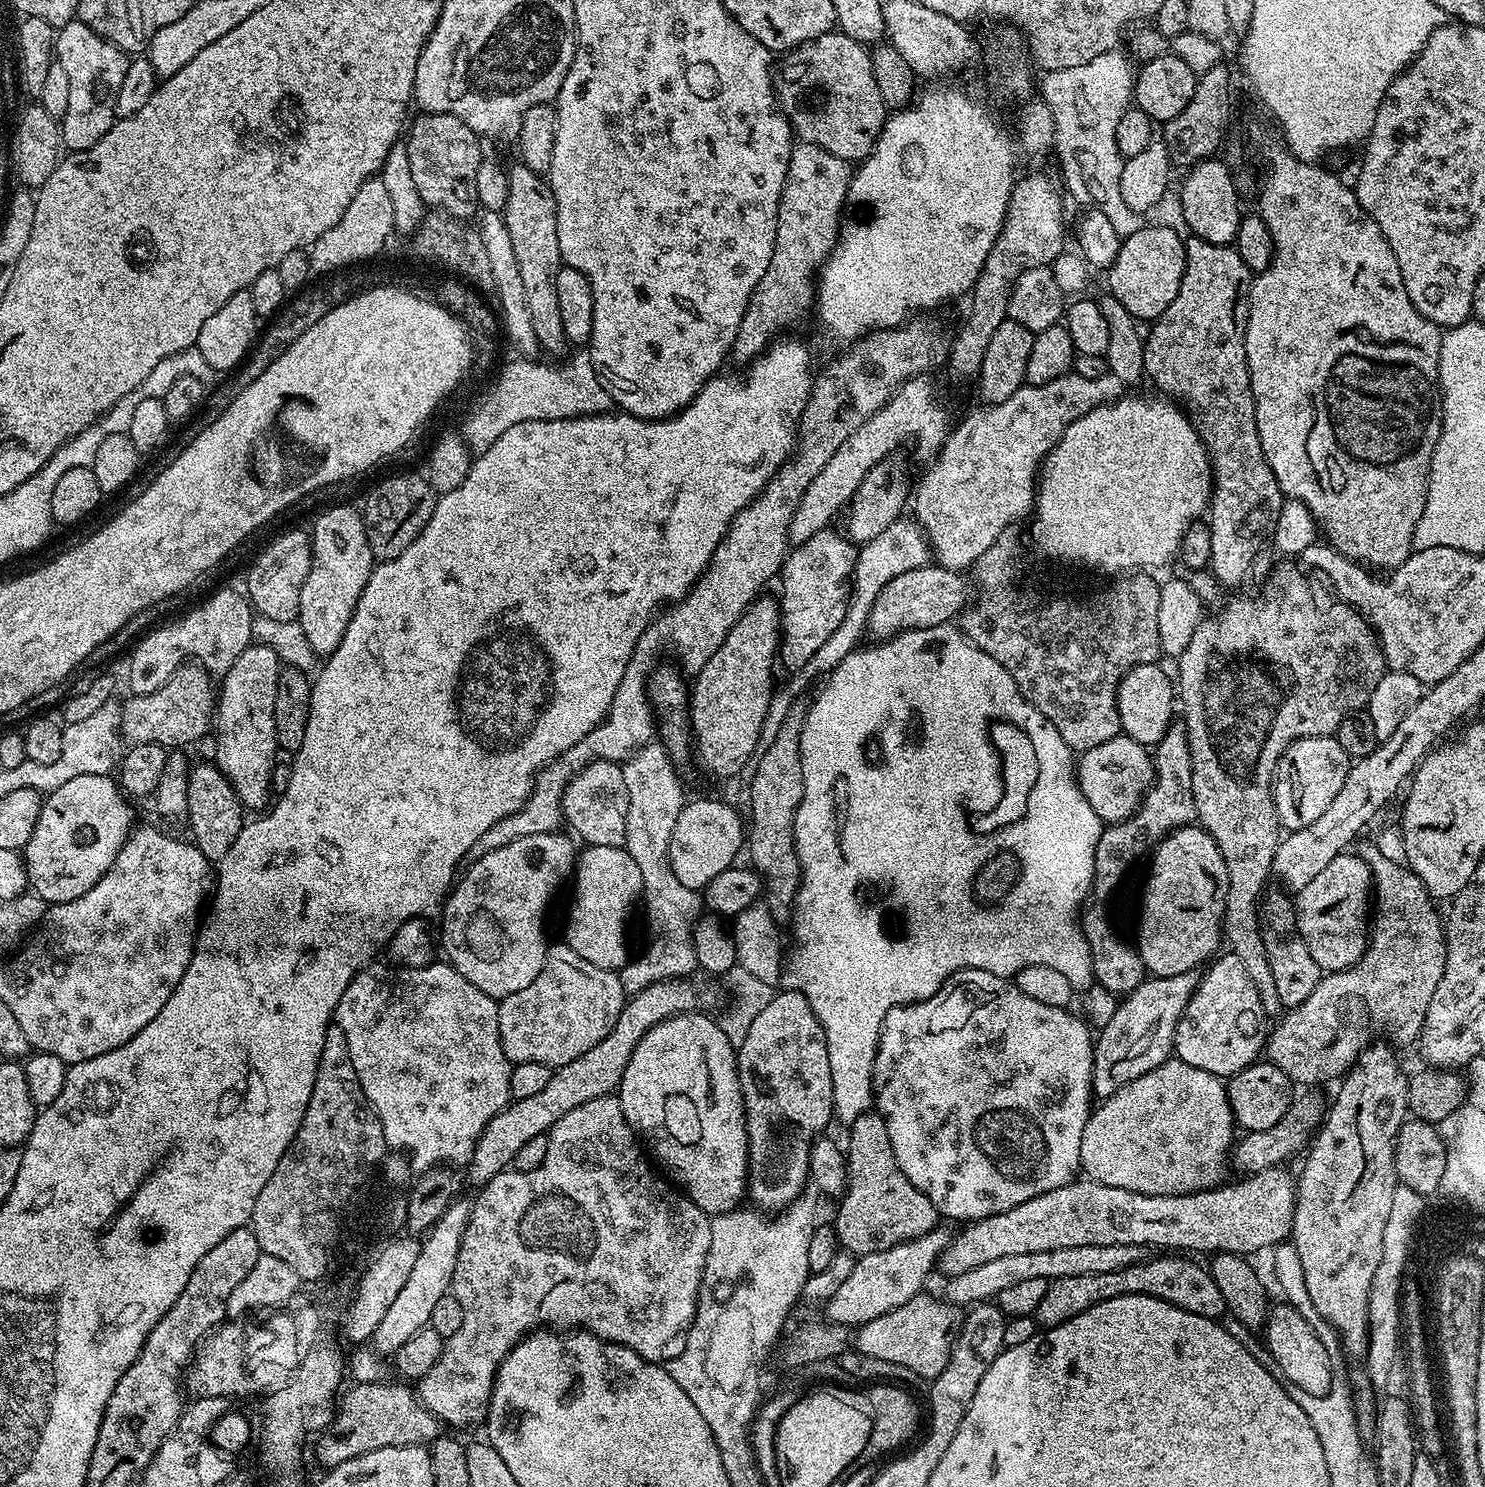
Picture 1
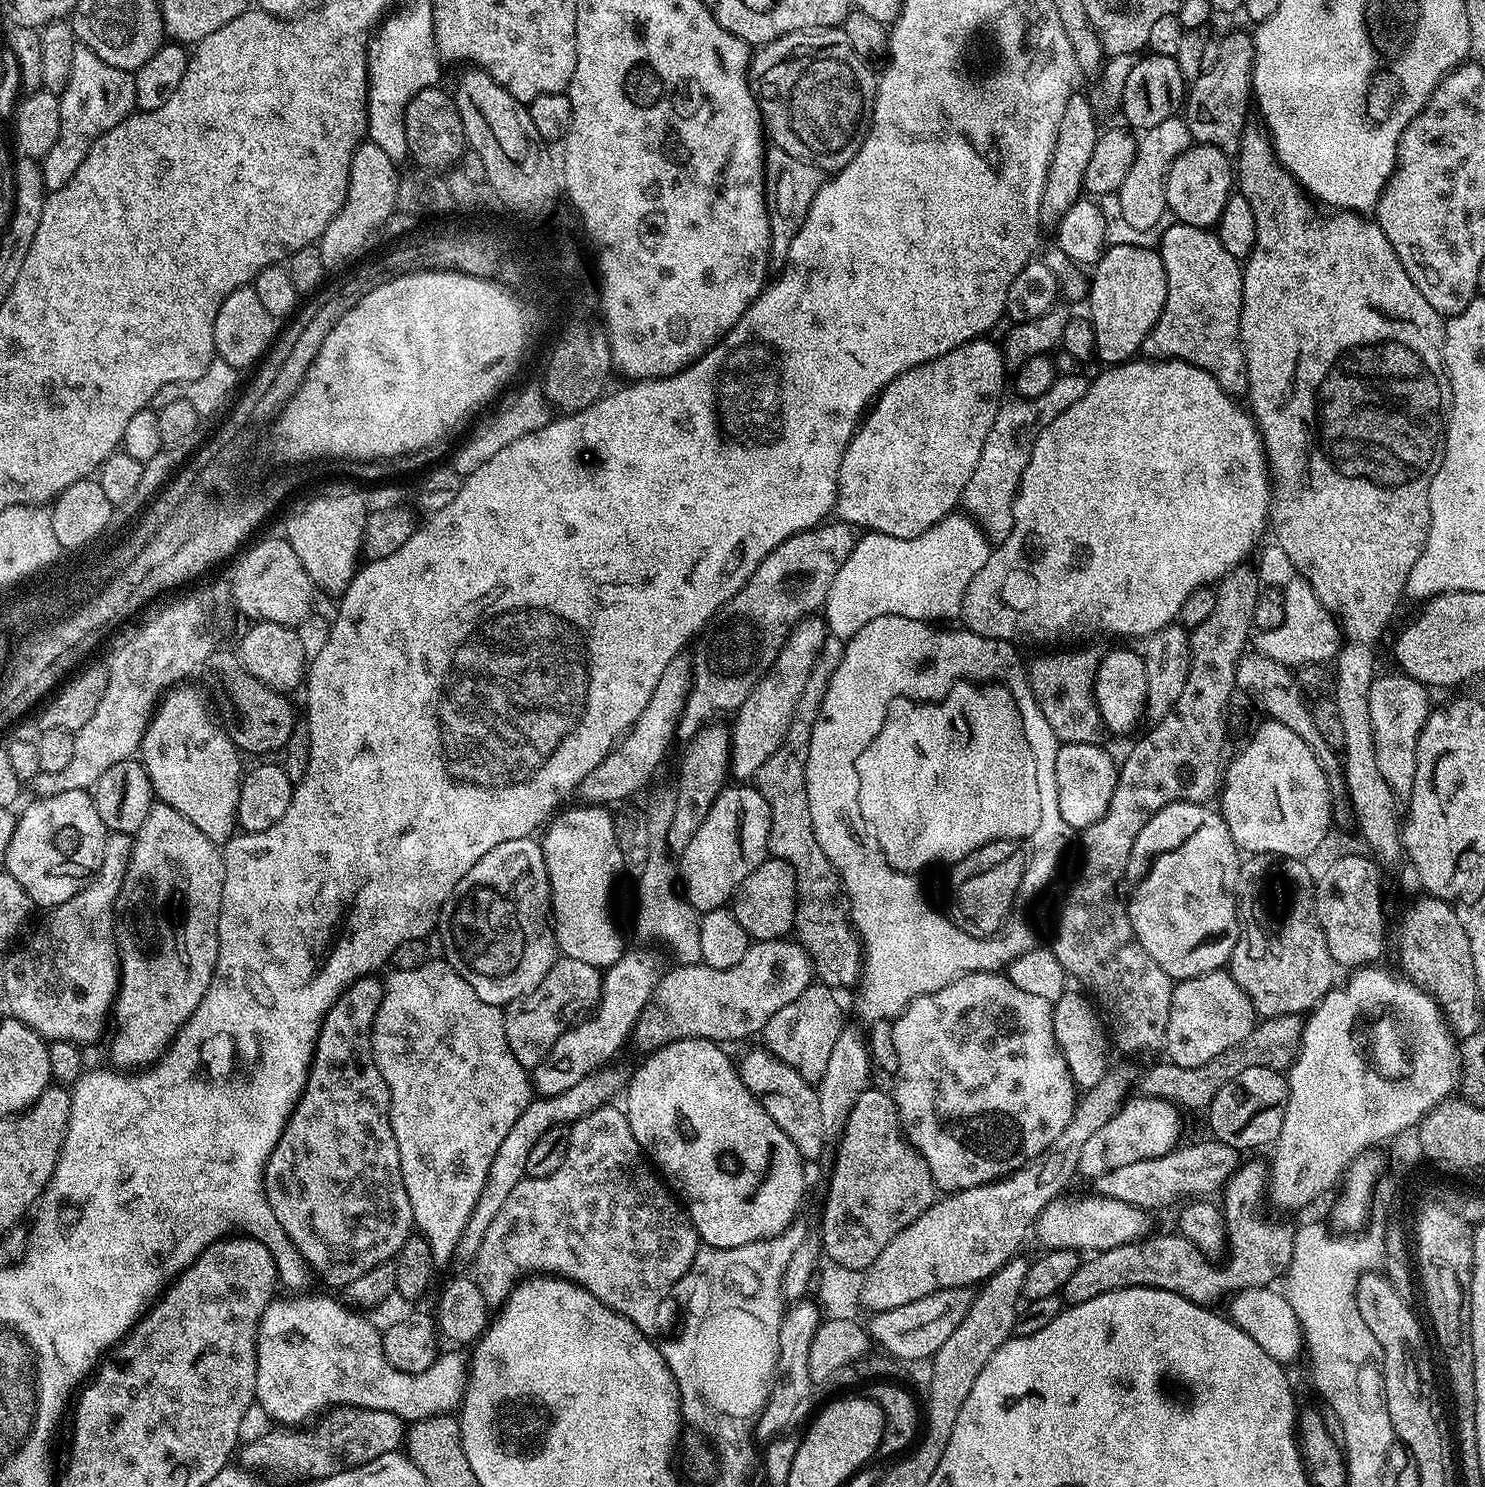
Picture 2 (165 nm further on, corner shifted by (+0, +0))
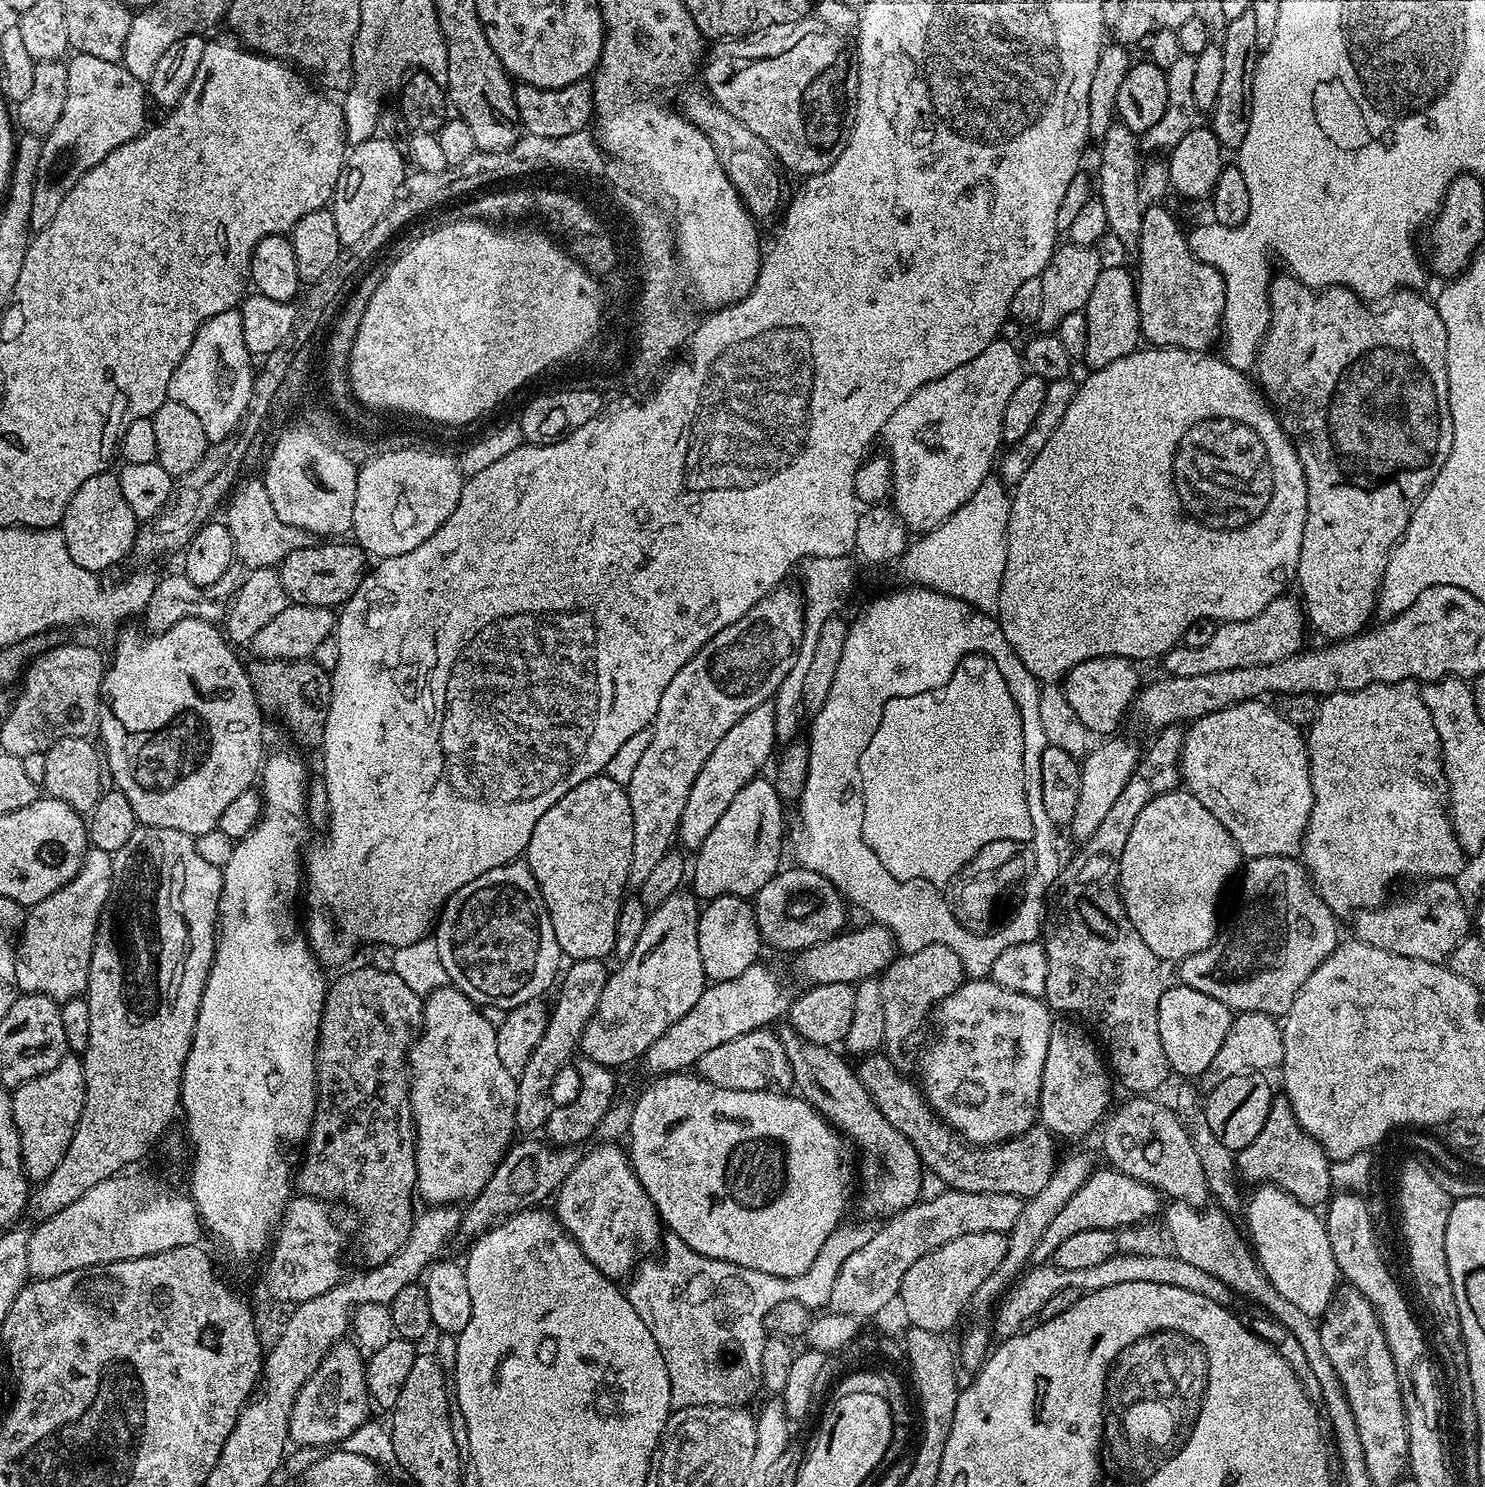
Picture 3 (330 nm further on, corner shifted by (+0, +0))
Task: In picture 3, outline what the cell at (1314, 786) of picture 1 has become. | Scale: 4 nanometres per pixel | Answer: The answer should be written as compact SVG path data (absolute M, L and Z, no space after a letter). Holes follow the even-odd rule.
M1247 700L1226 710L1206 714L1201 720L1191 721L1184 733L1180 771L1183 787L1198 798L1198 802L1202 802L1202 806L1206 806L1206 810L1218 818L1218 822L1222 822L1241 857L1295 857L1301 851L1312 809L1308 746L1305 733L1286 722L1286 718L1273 705L1271 708L1268 702Z

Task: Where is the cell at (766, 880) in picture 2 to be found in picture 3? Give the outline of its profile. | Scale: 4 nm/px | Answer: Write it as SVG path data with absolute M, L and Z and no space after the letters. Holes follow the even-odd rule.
M799 866L786 868L777 871L776 875L770 878L770 882L766 882L766 886L762 886L762 890L756 893L754 907L761 941L767 947L769 944L770 947L777 948L780 952L795 954L801 952L803 948L814 946L818 942L845 931L844 907L846 907L846 904L840 895L840 891L822 874Z

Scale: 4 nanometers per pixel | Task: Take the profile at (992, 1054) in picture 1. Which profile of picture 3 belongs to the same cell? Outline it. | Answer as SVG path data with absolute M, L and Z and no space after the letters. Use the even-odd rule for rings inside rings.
M972 978L967 982L960 985L959 988L955 988L954 991L944 1000L940 1001L938 1007L934 1012L934 1020L936 1016L936 1041L933 1042L932 1045L929 1046L928 1049L924 1052L924 1057L920 1060L920 1080L918 1079L919 1087L922 1089L924 1093L925 1100L928 1101L928 1104L931 1106L933 1112L936 1113L937 1116L940 1117L941 1120L944 1121L945 1124L948 1125L949 1128L952 1129L953 1132L956 1133L957 1136L962 1140L967 1140L969 1144L973 1146L987 1146L989 1144L1002 1144L1006 1140L1013 1140L1015 1136L1022 1135L1026 1129L1033 1127L1037 1123L1038 1120L1038 1110L1039 1110L1039 1096L1040 1096L1040 1087L1042 1086L1043 1080L1043 1067L1046 1064L1046 1054L1047 1054L1047 1044L1050 1042L1050 1032L1051 1026L1054 1019L1053 1013L1050 1011L1047 1003L1041 997L1038 996L1027 996L1026 994L1018 994L1017 992L1011 992L1010 990L1006 990L1002 986L998 986L992 979L990 978Z

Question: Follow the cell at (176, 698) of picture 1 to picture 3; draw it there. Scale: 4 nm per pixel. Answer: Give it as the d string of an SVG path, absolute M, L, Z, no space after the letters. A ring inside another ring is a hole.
M312 658L307 660L262 660L253 659L253 664L247 665L248 677L256 692L256 700L265 713L273 712L284 719L286 727L292 731L292 736L304 748L319 749L324 743L326 730L326 714L330 714L330 698L332 697L332 678L330 672L316 664Z

